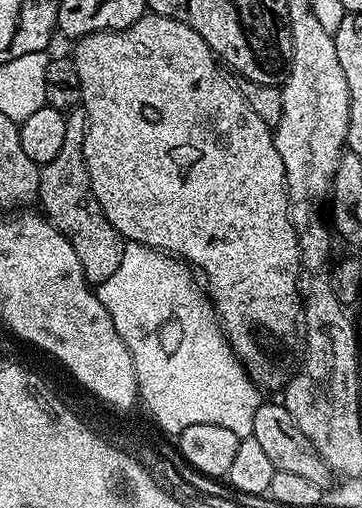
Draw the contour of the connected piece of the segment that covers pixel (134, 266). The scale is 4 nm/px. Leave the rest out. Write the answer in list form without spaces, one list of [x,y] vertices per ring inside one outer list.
[[[127,242],[123,248],[121,264],[117,264],[117,272],[113,272],[113,276],[109,276],[109,280],[98,283],[97,293],[101,304],[105,304],[109,316],[113,320],[113,328],[117,328],[125,348],[129,348],[135,375],[139,381],[139,396],[143,398],[146,413],[155,417],[156,424],[165,433],[171,434],[171,436],[178,436],[185,428],[189,428],[189,424],[217,424],[221,428],[229,428],[229,432],[236,434],[239,439],[251,437],[253,416],[257,416],[257,408],[261,401],[261,391],[252,382],[251,377],[247,375],[247,371],[243,369],[242,362],[240,362],[239,357],[227,342],[227,337],[223,335],[223,327],[220,326],[219,319],[215,317],[215,308],[211,304],[211,299],[207,297],[207,291],[201,285],[200,279],[193,273],[192,267],[180,259],[164,254],[162,250],[153,249],[152,246],[143,246],[139,242]]]

